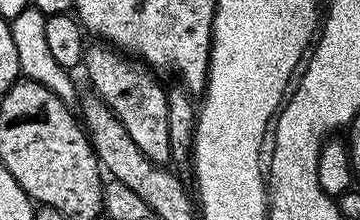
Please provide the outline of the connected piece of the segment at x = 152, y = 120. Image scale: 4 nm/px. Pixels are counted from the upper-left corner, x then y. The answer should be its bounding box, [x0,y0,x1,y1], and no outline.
[83,46,171,165]

